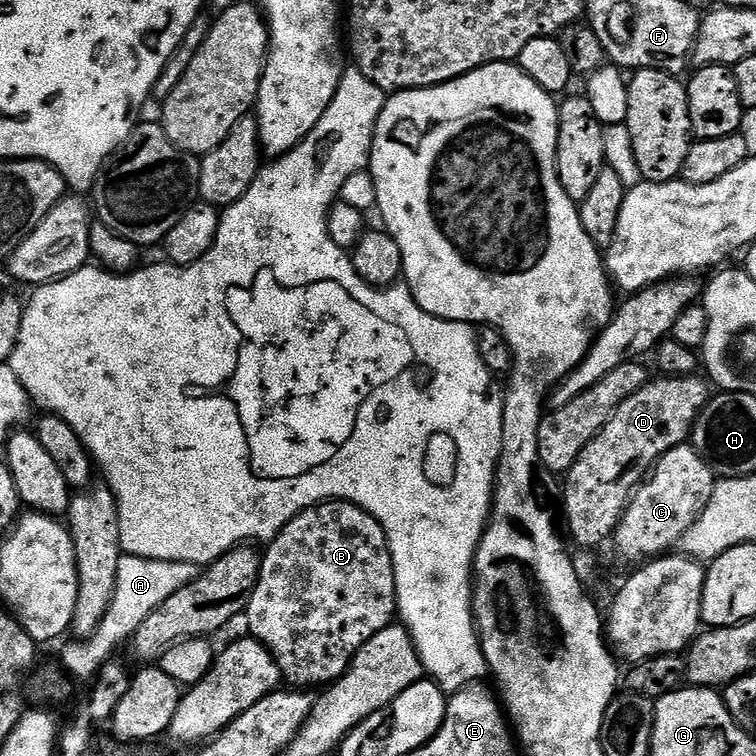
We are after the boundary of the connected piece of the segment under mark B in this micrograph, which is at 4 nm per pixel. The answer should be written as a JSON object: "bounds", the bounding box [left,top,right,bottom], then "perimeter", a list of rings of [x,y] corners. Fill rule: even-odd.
{"bounds":[246,500,397,690],"perimeter":[[[325,500],[322,504],[315,504],[312,508],[307,508],[299,512],[267,545],[268,549],[263,549],[260,562],[260,573],[256,589],[248,597],[246,617],[248,616],[247,635],[256,640],[276,659],[276,665],[280,667],[280,675],[285,685],[296,690],[312,690],[315,684],[328,686],[340,679],[348,671],[352,660],[358,654],[360,647],[374,634],[378,634],[393,623],[397,615],[396,610],[396,583],[394,582],[394,566],[392,565],[392,555],[388,549],[388,539],[384,533],[384,527],[376,520],[375,516],[362,510],[357,504],[352,504],[349,500]]]}

